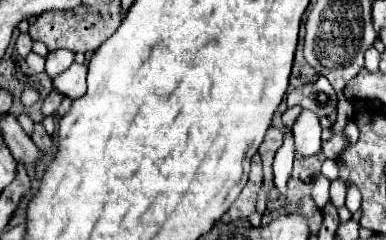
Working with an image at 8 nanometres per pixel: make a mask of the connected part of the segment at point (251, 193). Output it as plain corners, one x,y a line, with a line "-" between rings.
256,154
252,158
252,172
250,172
248,182
246,182
242,194
230,206
230,210
222,216
222,222
232,222
232,220
238,220
238,218
248,218
254,212
260,184
262,184
262,162
260,162
260,156

